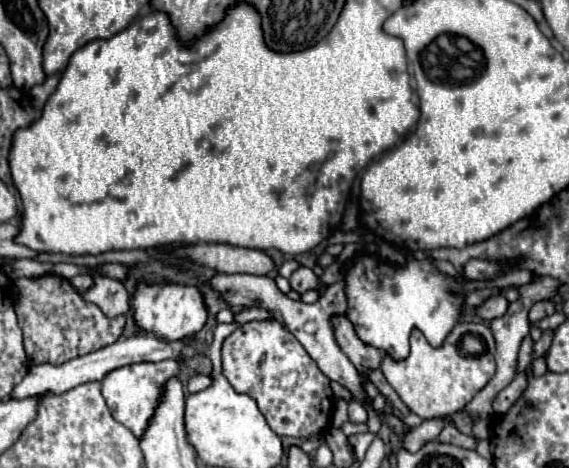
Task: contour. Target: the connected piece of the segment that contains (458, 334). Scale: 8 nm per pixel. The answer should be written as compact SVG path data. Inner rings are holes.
M466 321L456 323L440 347L432 347L422 331L414 329L410 335L410 355L402 361L394 361L390 355L386 355L382 361L382 371L388 383L412 409L412 413L424 419L450 415L464 409L464 405L470 403L472 397L492 379L494 369L494 341L490 329L486 325L474 325ZM478 337L482 337L484 343L480 353L472 351L474 347L470 347L470 341Z

